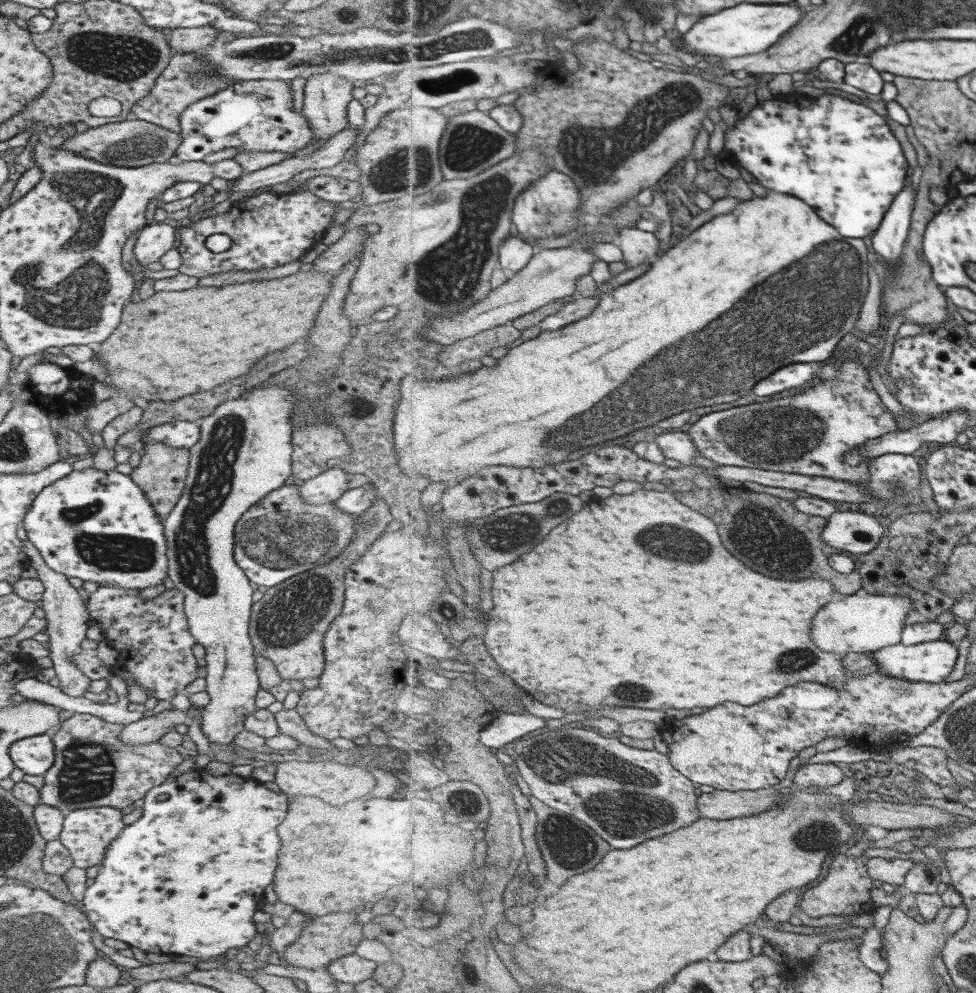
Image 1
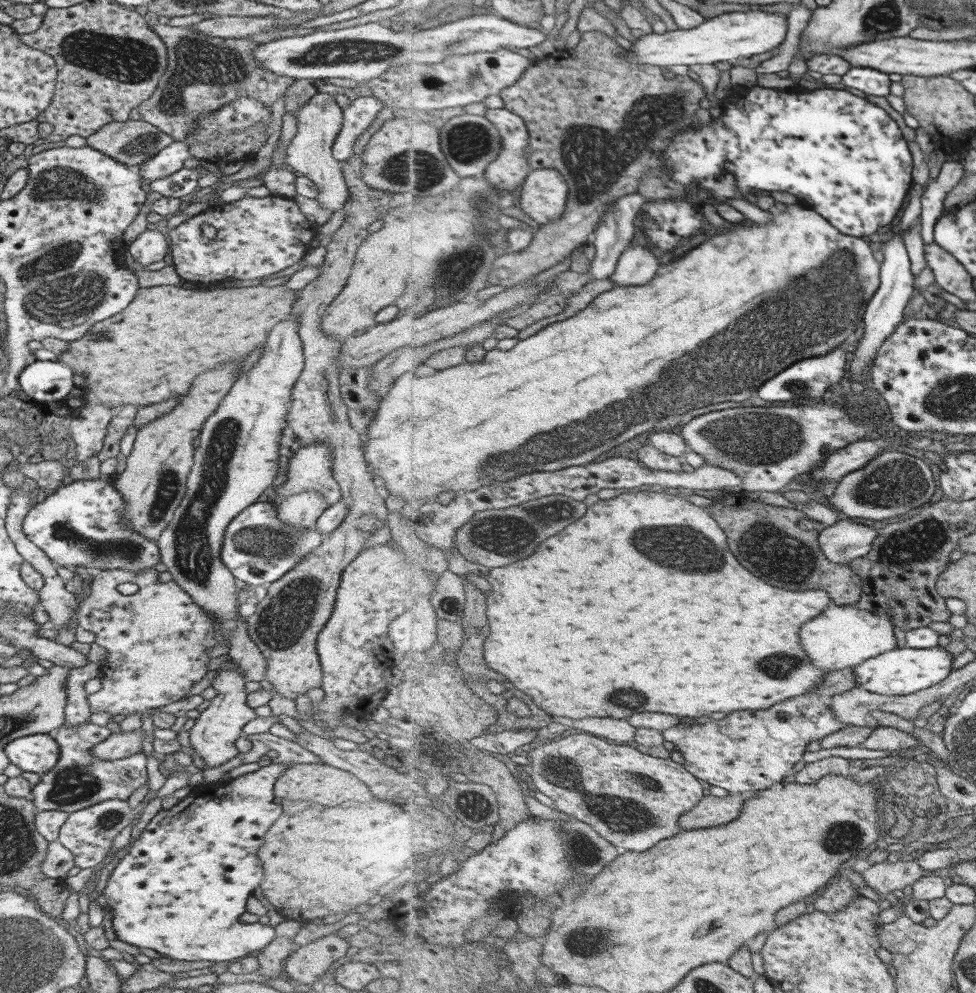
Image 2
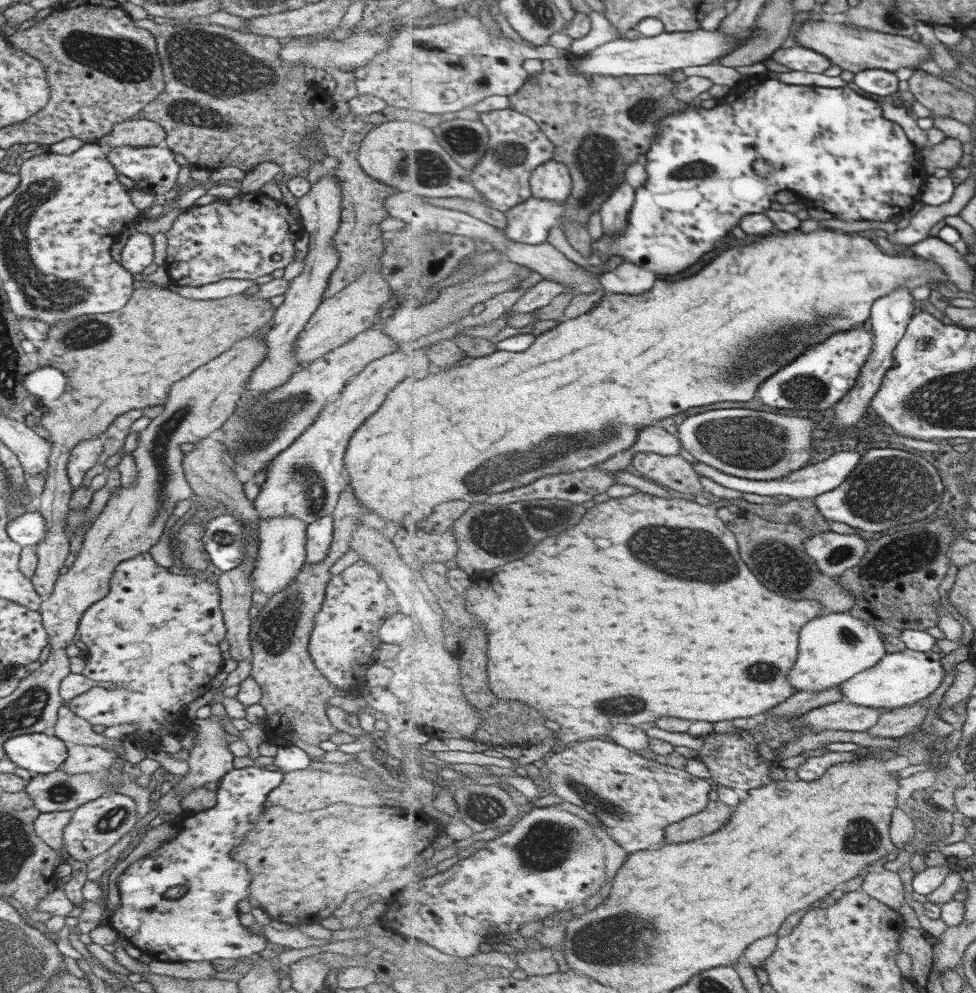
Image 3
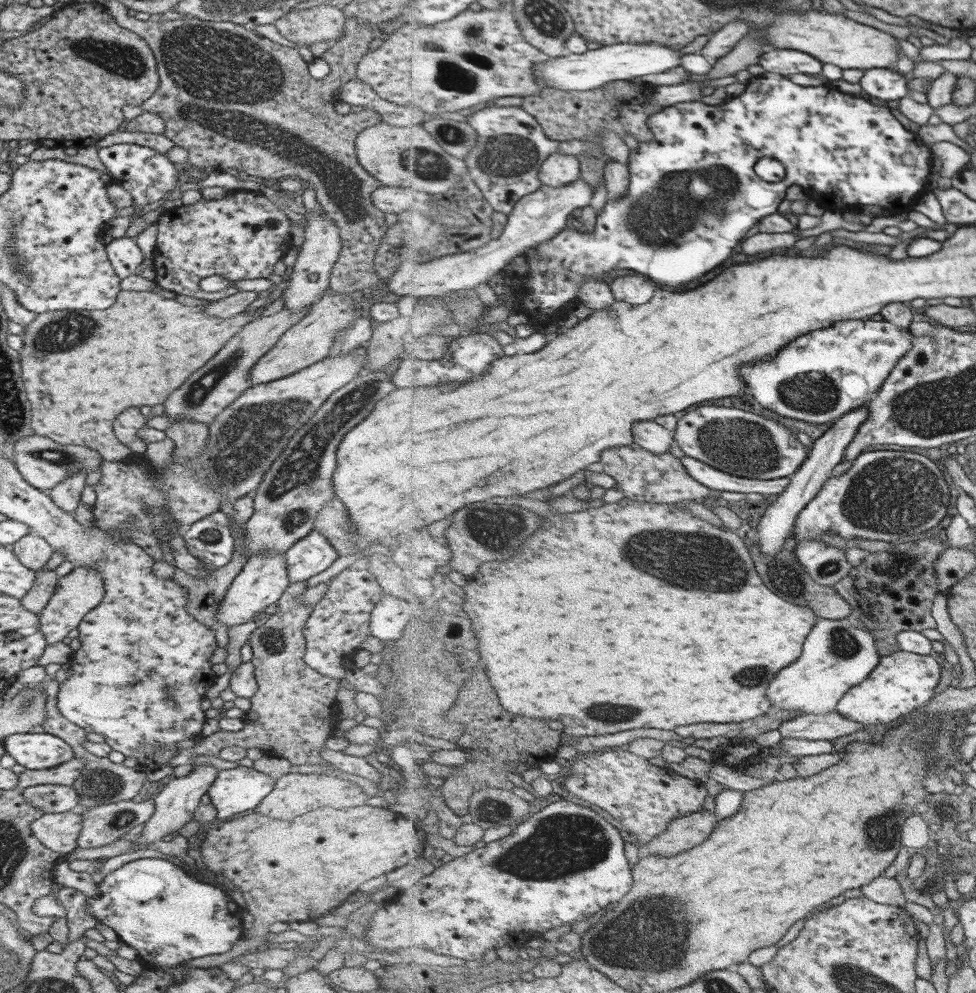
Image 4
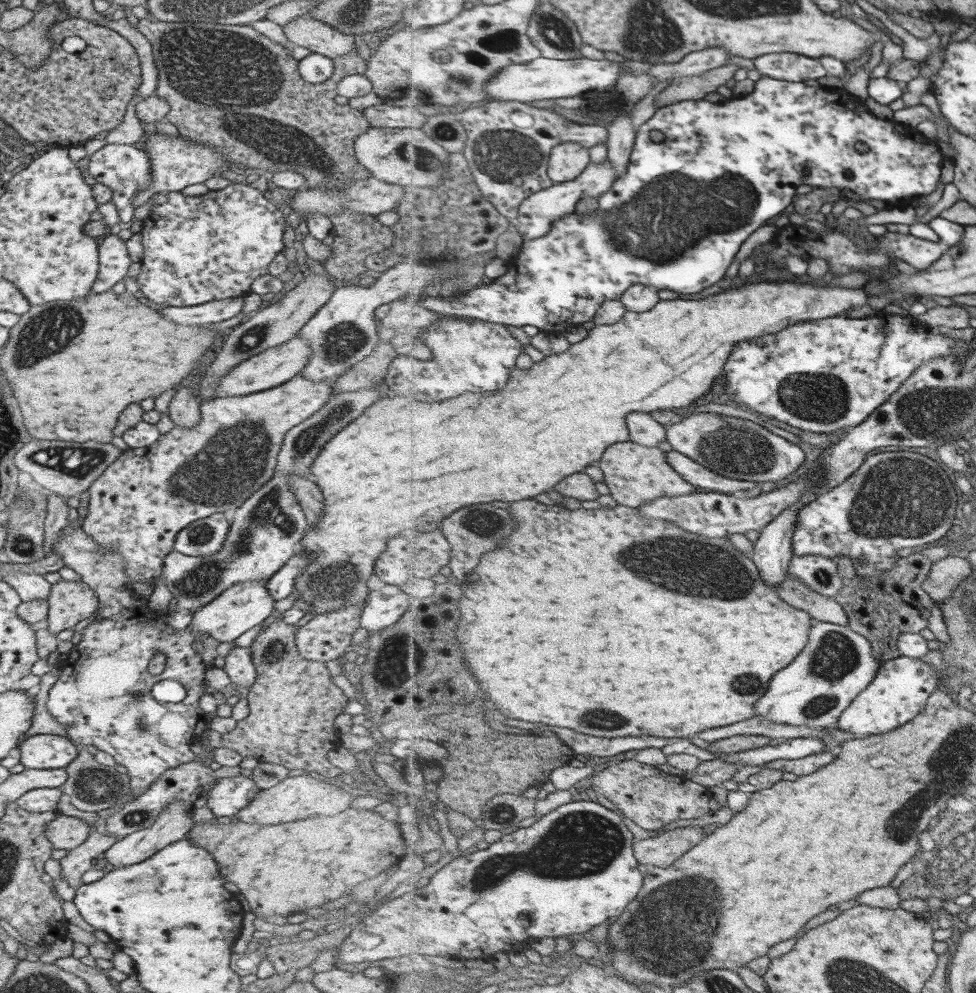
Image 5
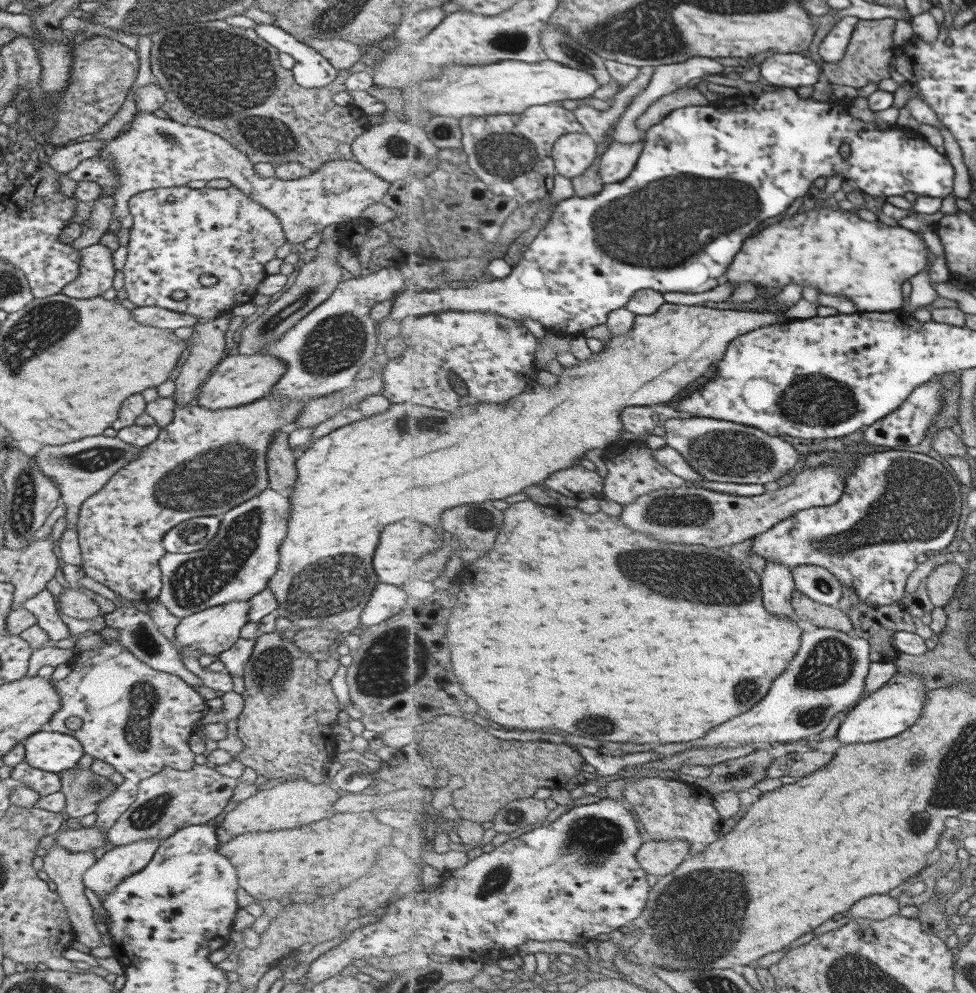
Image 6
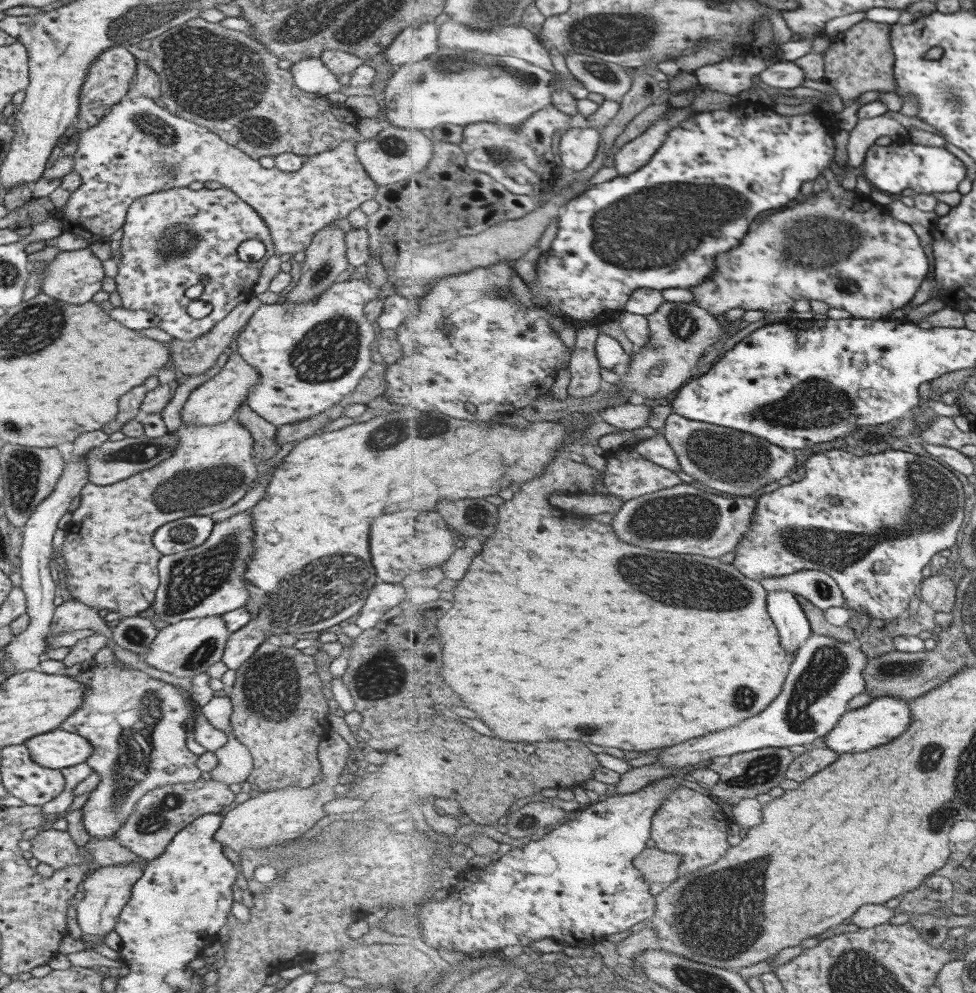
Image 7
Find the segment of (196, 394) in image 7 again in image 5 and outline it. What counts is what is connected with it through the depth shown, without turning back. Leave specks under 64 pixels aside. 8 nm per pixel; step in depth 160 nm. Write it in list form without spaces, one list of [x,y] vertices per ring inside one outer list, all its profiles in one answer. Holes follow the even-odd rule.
[[[297,336],[292,337],[288,342],[275,348],[268,348],[265,352],[260,352],[242,364],[231,368],[220,380],[217,386],[222,397],[246,396],[254,392],[260,392],[280,386],[288,382],[294,376],[300,374],[301,370],[310,360],[310,343]]]

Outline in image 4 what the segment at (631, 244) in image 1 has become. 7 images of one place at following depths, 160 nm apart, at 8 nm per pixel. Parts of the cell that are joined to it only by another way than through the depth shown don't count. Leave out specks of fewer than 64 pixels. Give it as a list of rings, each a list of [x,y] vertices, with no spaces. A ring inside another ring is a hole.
[[[622,276],[611,282],[611,288],[617,296],[617,300],[629,302],[630,304],[648,304],[654,294],[656,286],[650,282],[652,278],[641,276]]]

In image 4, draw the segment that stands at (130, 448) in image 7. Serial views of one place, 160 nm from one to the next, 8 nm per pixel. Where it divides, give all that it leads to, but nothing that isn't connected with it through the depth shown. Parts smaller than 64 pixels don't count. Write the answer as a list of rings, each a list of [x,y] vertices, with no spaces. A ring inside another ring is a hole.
[[[30,435],[14,445],[13,463],[20,475],[36,489],[52,489],[71,474],[85,470],[87,474],[99,469],[103,458],[97,450],[78,445],[67,445],[54,442],[45,436]]]

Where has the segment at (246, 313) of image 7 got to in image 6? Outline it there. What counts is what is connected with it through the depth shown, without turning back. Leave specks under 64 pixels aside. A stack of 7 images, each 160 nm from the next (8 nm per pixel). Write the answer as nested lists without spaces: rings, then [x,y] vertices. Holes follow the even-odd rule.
[[[224,315],[222,318],[216,317],[214,320],[208,321],[204,324],[196,324],[193,327],[193,333],[188,339],[188,356],[186,360],[182,360],[180,364],[180,373],[175,380],[176,390],[174,393],[174,402],[177,405],[190,405],[194,404],[199,388],[203,385],[203,382],[213,372],[215,366],[228,356],[226,350],[226,332],[228,332],[228,326],[230,326],[230,317]]]

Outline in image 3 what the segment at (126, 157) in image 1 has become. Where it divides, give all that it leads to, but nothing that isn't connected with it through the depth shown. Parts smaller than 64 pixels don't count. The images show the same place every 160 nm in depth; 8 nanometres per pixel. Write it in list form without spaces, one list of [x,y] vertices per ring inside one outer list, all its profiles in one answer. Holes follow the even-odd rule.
[[[148,119],[126,120],[113,125],[110,134],[103,136],[98,143],[104,150],[119,146],[164,145],[165,130],[157,122]]]

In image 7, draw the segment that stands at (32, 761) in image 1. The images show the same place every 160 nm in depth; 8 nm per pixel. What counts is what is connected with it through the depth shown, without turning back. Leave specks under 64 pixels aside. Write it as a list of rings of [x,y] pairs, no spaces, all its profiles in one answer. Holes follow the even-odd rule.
[[[63,729],[34,736],[24,746],[36,764],[57,770],[87,763],[93,752],[86,738]]]

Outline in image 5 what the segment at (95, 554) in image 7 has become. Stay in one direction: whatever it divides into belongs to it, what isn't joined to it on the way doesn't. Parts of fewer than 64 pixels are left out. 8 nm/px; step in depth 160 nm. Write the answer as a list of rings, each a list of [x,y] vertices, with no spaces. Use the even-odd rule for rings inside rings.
[[[301,373],[274,388],[246,396],[218,397],[199,405],[201,421],[195,427],[172,427],[147,447],[126,449],[92,483],[88,513],[82,528],[99,548],[117,552],[124,559],[127,582],[154,582],[161,576],[164,557],[174,552],[178,532],[195,520],[238,508],[266,484],[275,472],[277,456],[286,433],[303,423],[333,395],[333,380],[313,382]]]

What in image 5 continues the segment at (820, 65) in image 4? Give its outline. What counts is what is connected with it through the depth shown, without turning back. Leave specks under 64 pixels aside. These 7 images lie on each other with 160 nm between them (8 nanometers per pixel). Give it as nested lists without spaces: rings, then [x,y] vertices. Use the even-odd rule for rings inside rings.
[[[796,53],[767,54],[755,59],[755,64],[765,76],[792,82],[820,80],[824,76],[829,76],[829,70],[821,59]]]

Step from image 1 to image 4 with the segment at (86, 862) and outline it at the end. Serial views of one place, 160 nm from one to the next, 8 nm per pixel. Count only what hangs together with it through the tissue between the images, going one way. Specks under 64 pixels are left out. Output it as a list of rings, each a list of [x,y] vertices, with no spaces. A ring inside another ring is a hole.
[[[155,796],[141,797],[79,809],[83,818],[77,847],[88,849],[110,844],[119,837],[133,833],[155,813]]]

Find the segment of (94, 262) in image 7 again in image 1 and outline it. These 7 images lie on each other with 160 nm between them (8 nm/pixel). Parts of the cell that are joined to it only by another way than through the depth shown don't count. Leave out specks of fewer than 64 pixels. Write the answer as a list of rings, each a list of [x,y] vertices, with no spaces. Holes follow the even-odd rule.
[[[154,222],[139,233],[134,256],[139,264],[149,265],[160,261],[168,250],[175,249],[177,245],[178,230],[168,224]]]

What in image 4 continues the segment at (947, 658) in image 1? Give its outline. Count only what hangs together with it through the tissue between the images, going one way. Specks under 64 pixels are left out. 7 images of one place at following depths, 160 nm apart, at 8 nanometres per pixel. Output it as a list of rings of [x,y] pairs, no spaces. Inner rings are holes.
[[[902,650],[885,654],[869,679],[844,696],[838,712],[846,718],[868,725],[868,730],[874,730],[878,724],[896,722],[902,716],[908,717],[930,704],[937,696],[936,688],[942,682],[942,667],[943,663],[936,654],[923,655]]]

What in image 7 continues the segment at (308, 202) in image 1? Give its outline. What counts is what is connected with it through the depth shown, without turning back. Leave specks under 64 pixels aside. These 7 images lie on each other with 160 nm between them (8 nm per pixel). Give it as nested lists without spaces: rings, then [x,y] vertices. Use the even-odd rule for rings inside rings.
[[[188,187],[182,188],[171,188],[170,190],[164,190],[162,192],[153,192],[146,196],[141,196],[132,202],[127,211],[127,216],[125,218],[124,225],[122,226],[122,240],[120,240],[120,249],[117,253],[116,260],[118,265],[118,275],[114,278],[116,281],[116,291],[121,297],[122,306],[128,310],[147,310],[152,314],[159,317],[159,323],[157,327],[160,330],[164,330],[176,340],[196,340],[200,338],[207,332],[210,332],[212,328],[216,326],[223,318],[237,305],[241,302],[248,301],[252,297],[252,288],[254,284],[260,278],[261,268],[268,262],[271,256],[275,254],[274,242],[272,241],[272,235],[270,235],[270,229],[266,227],[266,223],[262,221],[260,215],[254,211],[254,209],[244,202],[235,192],[228,190],[227,188],[221,187],[218,189],[203,189],[191,190]],[[250,239],[256,239],[264,245],[266,245],[266,255],[258,262],[242,262],[238,257],[237,248],[239,245]],[[202,279],[208,279],[208,284],[206,284],[202,295],[199,297],[202,302],[208,302],[212,304],[212,311],[207,316],[203,318],[193,318],[188,315],[186,308],[190,304],[190,299],[184,295],[184,292],[192,286],[200,283]]]

